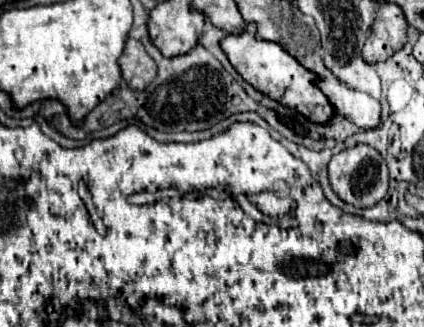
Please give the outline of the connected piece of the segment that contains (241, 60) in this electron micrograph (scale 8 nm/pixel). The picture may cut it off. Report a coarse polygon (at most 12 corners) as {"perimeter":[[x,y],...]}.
{"perimeter":[[256,26],[220,42],[234,70],[268,98],[328,124],[334,108],[308,72]]}

